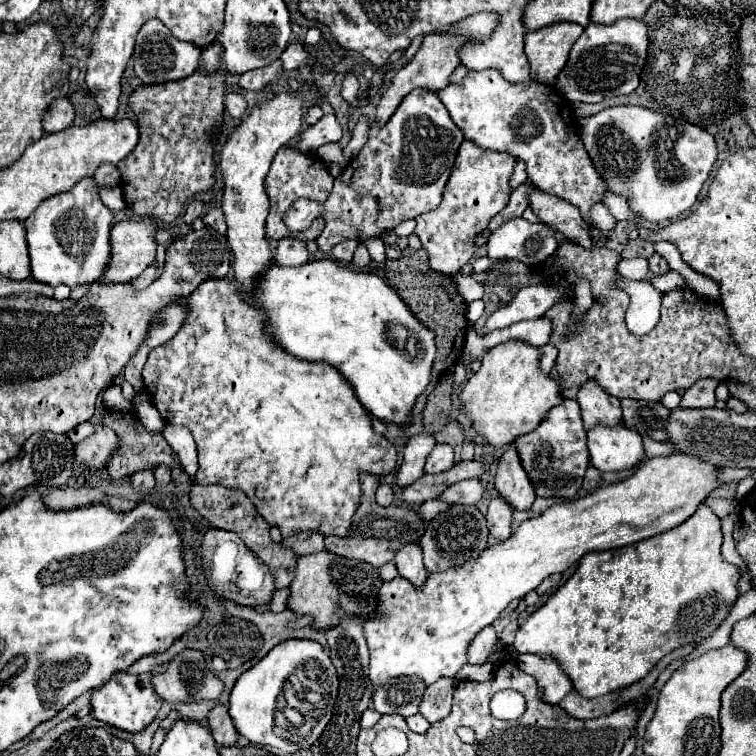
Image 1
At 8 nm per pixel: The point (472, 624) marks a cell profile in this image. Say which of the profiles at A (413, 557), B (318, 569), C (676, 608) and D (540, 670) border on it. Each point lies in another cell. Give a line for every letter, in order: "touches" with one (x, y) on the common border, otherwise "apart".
A: touches (413, 583)
B: touches (376, 602)
C: touches (641, 539)
D: apart

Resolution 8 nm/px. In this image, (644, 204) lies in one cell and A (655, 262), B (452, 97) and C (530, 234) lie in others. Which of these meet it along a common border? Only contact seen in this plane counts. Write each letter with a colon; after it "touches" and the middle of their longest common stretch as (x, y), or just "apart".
A: apart
B: touches (589, 157)
C: apart

